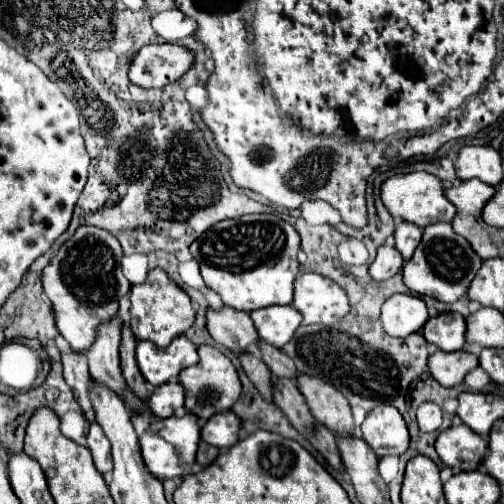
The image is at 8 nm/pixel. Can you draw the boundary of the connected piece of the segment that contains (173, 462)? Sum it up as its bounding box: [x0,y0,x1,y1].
[139,411,201,479]

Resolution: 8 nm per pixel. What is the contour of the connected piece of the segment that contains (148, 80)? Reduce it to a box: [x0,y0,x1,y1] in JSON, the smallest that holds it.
[129,45,193,89]

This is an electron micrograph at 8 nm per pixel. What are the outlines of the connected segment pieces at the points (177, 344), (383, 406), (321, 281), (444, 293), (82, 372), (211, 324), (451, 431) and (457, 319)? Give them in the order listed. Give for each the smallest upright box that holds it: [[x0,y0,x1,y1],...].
[[137,335,199,387],[361,403,409,457],[293,273,349,325],[403,223,483,303],[63,355,95,421],[207,307,259,353],[435,425,487,471],[423,313,465,351]]

